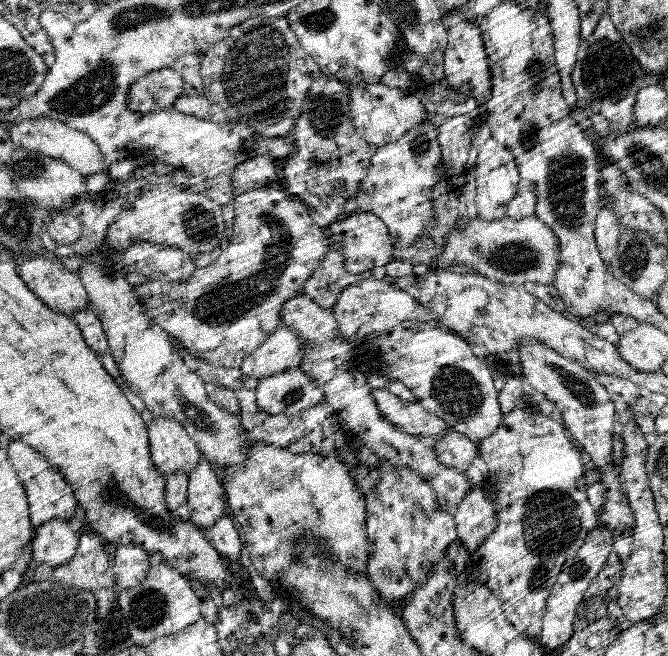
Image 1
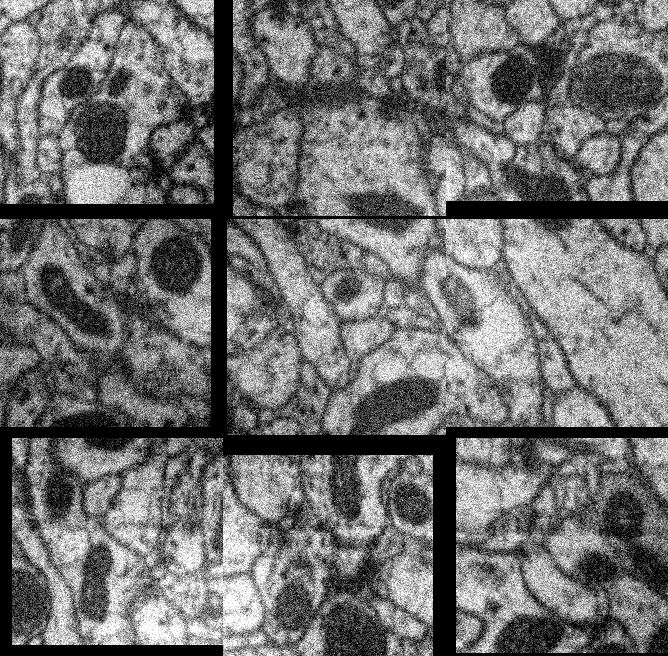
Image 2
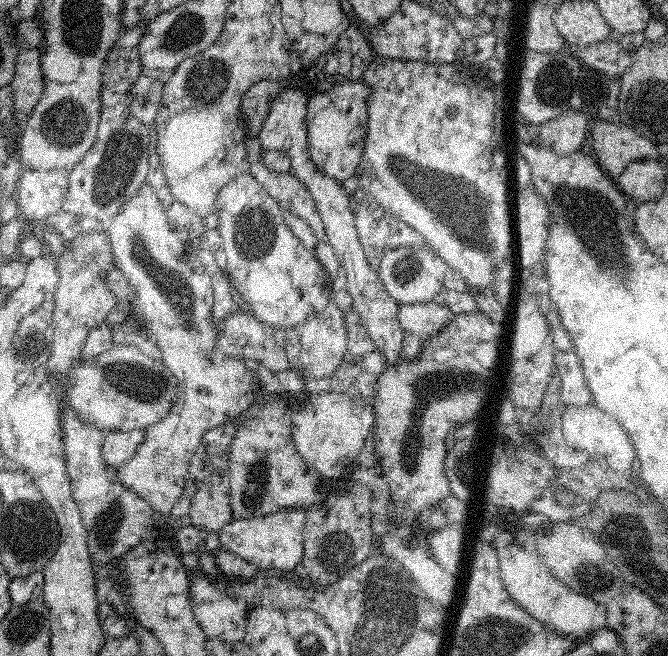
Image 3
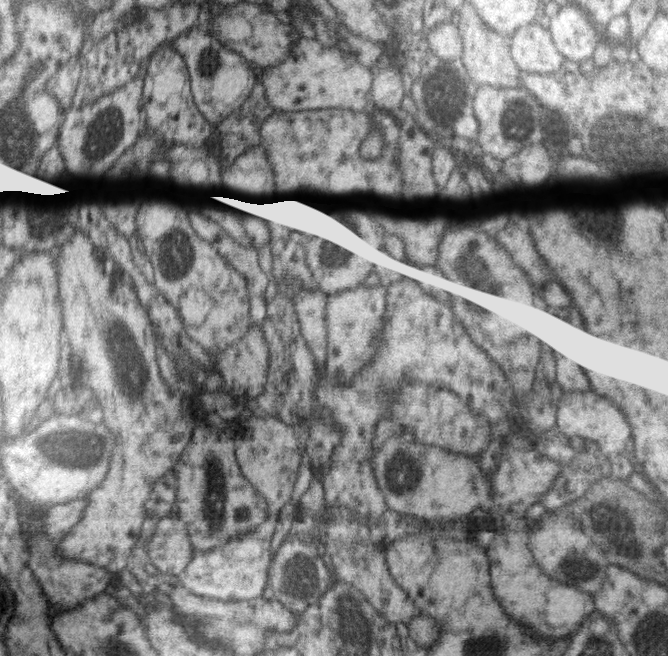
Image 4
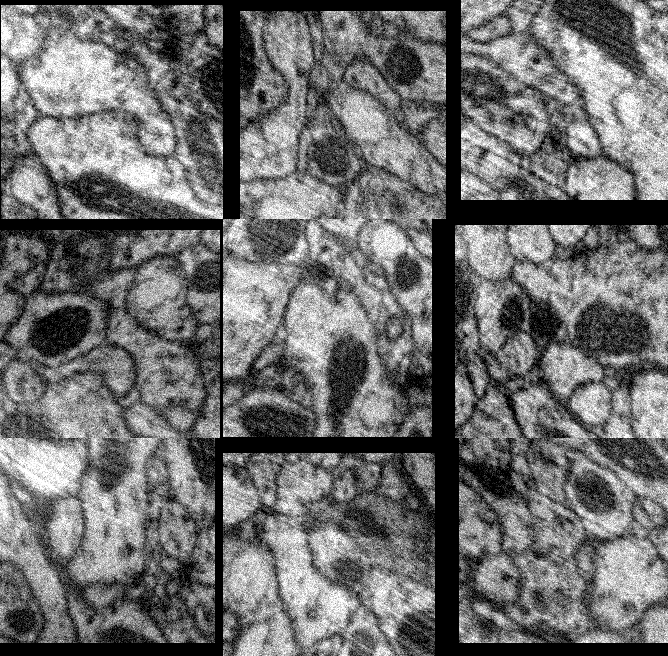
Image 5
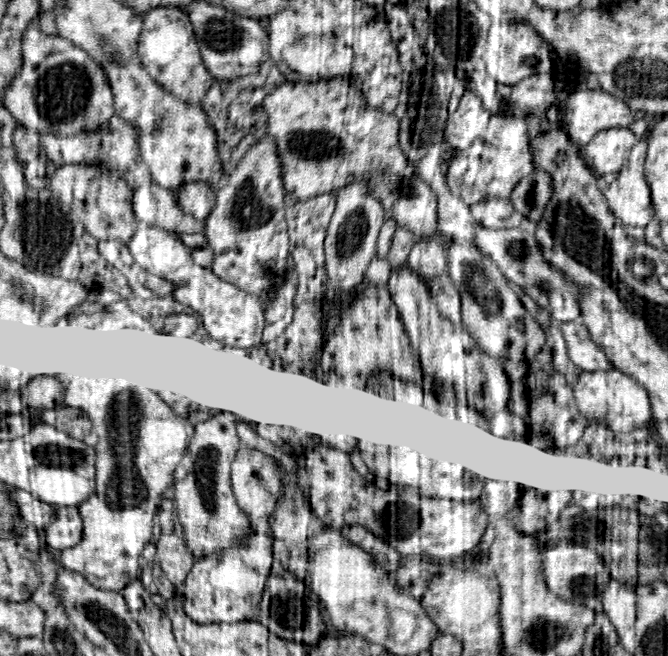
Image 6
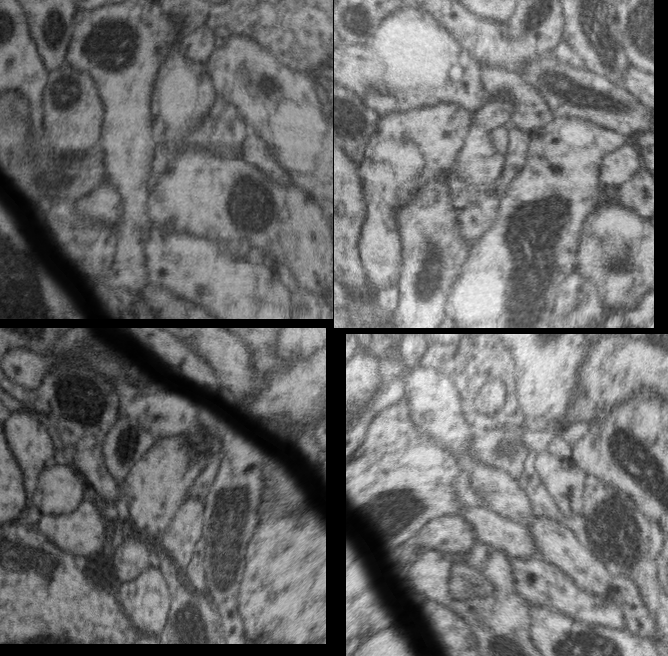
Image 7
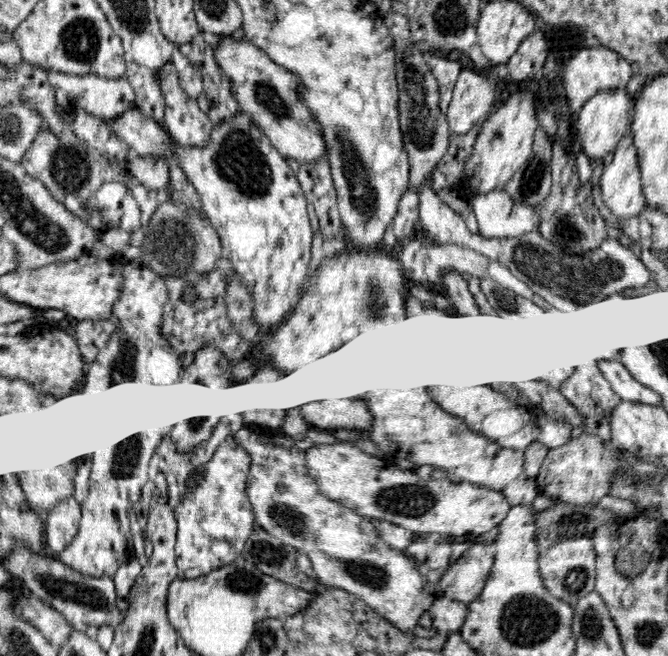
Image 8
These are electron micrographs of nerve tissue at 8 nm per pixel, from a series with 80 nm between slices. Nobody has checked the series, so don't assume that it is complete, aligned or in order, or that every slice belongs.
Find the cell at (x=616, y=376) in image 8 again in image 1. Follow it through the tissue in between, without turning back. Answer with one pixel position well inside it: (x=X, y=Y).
(x=92, y=330)

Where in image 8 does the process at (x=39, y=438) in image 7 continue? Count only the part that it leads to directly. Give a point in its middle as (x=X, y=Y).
(x=620, y=183)

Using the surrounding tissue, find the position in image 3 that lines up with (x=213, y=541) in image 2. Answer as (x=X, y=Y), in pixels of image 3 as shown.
(x=238, y=506)

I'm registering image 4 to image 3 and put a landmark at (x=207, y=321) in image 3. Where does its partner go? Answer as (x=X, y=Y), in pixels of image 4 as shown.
(x=144, y=361)

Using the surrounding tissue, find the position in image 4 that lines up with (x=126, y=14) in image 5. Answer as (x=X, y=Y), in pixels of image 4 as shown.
(x=358, y=12)

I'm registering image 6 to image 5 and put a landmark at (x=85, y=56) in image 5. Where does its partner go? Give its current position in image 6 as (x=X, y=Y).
(x=334, y=12)

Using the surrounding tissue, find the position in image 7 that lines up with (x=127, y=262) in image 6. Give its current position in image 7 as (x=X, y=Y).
(x=531, y=484)

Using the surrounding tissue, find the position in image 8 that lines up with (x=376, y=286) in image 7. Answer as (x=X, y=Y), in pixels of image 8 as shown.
(x=241, y=433)

